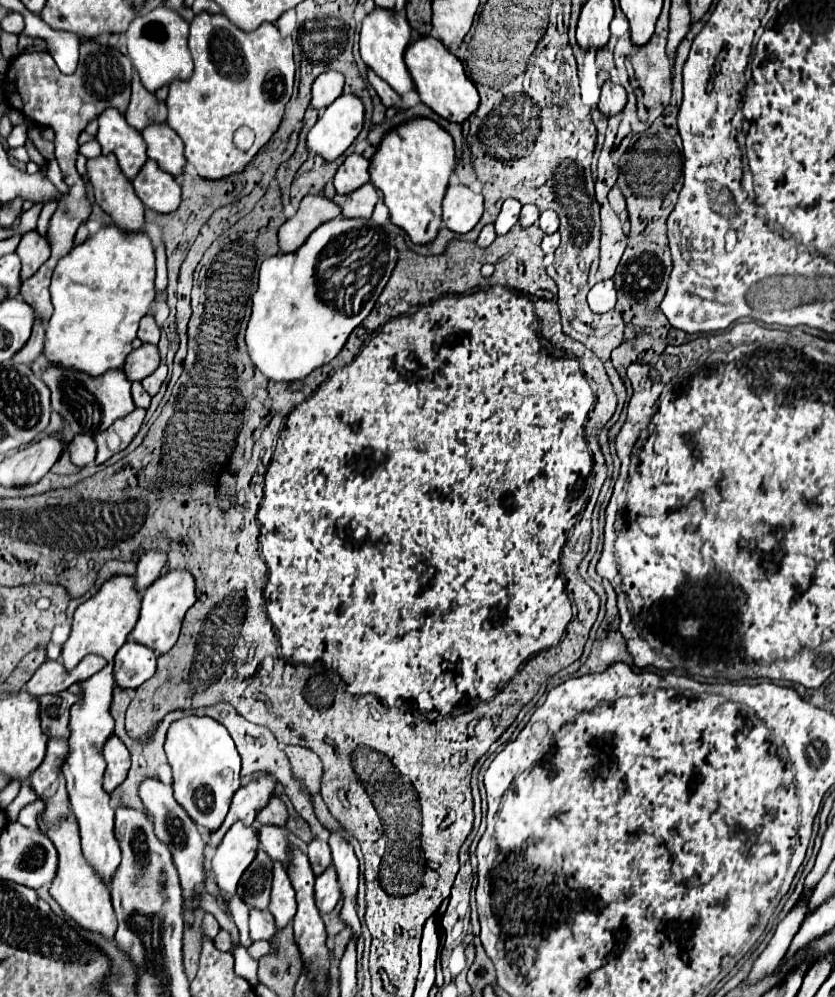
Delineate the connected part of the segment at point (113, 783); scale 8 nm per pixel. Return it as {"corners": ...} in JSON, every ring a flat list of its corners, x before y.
{"corners":[[112,735,108,743,104,743,104,759,106,759,106,773,104,773,104,791,112,793,128,775,130,769,130,753,124,743]]}

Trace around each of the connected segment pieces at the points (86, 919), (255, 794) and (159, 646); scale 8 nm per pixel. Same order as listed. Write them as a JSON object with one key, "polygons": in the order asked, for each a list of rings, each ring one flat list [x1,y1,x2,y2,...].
{"polygons":[[[50,739,48,751,42,761,42,765,28,777,30,787,38,795,38,799,44,801,44,813,38,815,38,829,54,843,58,851,58,869,56,877,50,883,50,895,60,903,64,913,72,917,76,923,80,923,84,929,102,933,104,937,114,937,116,933,116,915,110,901,110,891,100,879,100,875,94,871,94,867,86,861,80,847,80,831,76,817,70,809,68,791,66,791,66,779,62,775,64,759,68,757,68,741,66,739]],[[266,773,266,775,260,775,258,779,252,779,250,783,242,785,236,791,236,795,234,795,234,799,230,803,230,811,228,811,222,827,210,835,208,857,206,857,206,871,210,871,208,863,212,859,212,853,220,845,220,839,232,827,232,823,244,821,244,823,252,825,256,815,258,815,258,811,262,811,270,803,270,799,274,797,274,787,276,787,274,777,270,773]],[[170,569,168,573,160,575,146,591,142,599,140,619,134,627,134,631,128,635,128,639,136,643,144,643,146,647,152,647,158,655,170,651,180,635,180,625,186,615,186,611,196,603,196,583,190,571,186,569]]]}

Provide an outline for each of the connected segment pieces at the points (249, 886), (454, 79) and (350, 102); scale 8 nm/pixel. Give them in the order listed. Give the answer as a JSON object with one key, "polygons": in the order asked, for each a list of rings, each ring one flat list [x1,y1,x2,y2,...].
{"polygons":[[[258,851,256,859,244,871,238,887,238,897,250,907,250,909,268,909,270,903,270,883,272,883,272,859]],[[422,37,414,41,406,51,406,65,422,103,428,105,436,115,450,123,462,125,478,109,480,97,474,83,466,77,462,63,438,39]],[[342,93,326,111,324,115,316,121,316,125,308,133,308,151,322,155,326,161,338,159,358,137,364,125,364,105,358,95,352,93]]]}

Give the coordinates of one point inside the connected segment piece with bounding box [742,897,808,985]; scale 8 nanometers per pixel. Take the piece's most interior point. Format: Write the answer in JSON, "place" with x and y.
{"place":[788,927]}

